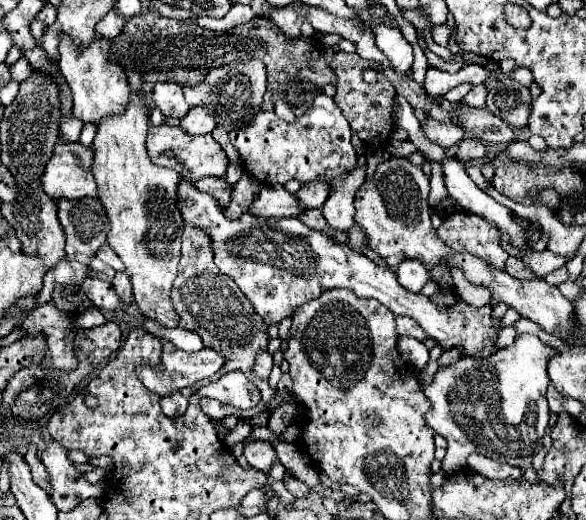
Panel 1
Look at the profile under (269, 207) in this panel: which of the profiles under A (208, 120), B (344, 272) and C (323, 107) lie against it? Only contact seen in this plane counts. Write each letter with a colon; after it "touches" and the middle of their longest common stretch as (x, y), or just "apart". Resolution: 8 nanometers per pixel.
A: apart
B: touches (258, 217)
C: touches (273, 184)

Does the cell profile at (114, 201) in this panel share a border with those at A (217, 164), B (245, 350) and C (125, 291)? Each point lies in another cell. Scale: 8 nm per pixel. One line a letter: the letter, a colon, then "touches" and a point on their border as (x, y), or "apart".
A: touches (155, 163)
B: touches (175, 277)
C: touches (131, 286)

